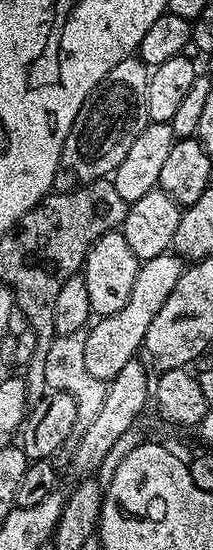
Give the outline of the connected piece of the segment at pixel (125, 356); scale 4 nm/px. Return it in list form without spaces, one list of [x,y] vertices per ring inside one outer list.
[[[173,251],[140,262],[135,284],[131,286],[131,299],[127,299],[127,304],[120,311],[115,311],[115,315],[97,317],[85,333],[84,364],[95,378],[108,383],[119,375],[124,365],[134,361],[142,352],[151,319],[159,315],[159,307],[167,303],[167,295],[175,291],[175,283],[179,283],[186,268],[186,262]]]

